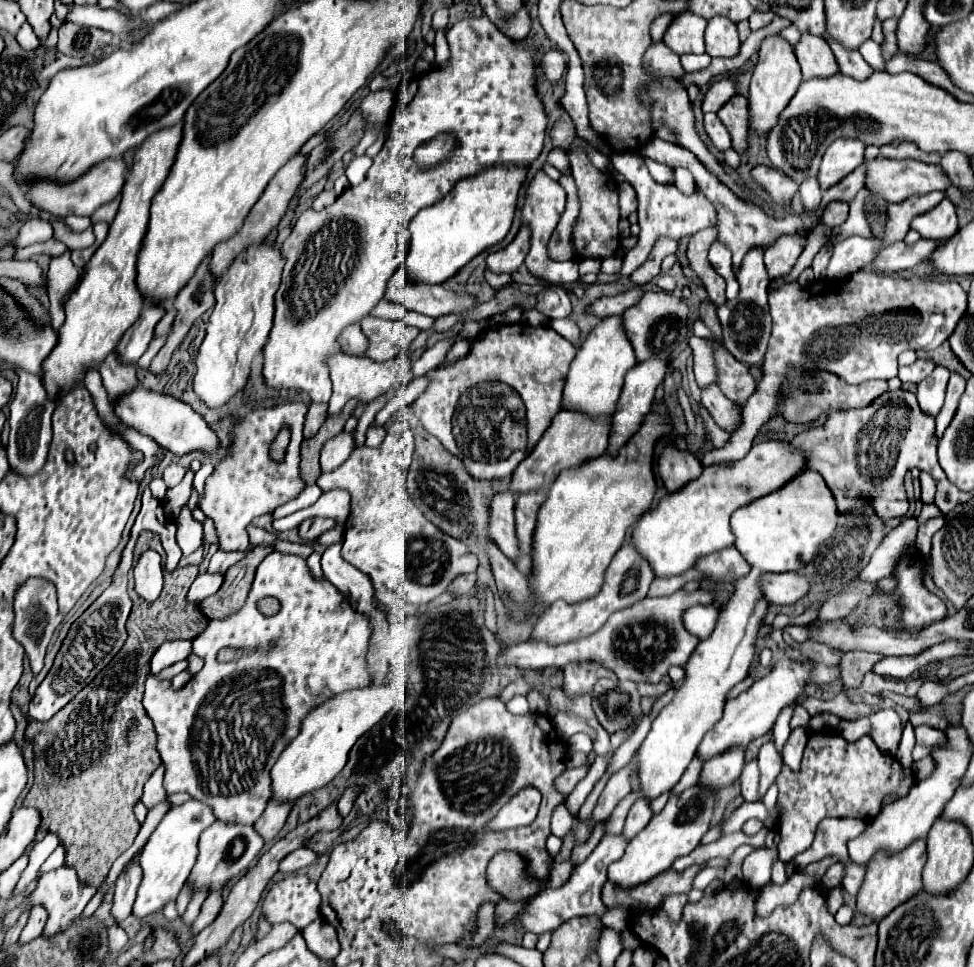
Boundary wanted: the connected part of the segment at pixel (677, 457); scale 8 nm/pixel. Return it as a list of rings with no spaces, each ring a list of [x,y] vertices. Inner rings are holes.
[[[674,446],[666,448],[658,460],[658,472],[668,492],[678,492],[682,484],[696,480],[702,474],[702,464],[692,452],[682,452]]]

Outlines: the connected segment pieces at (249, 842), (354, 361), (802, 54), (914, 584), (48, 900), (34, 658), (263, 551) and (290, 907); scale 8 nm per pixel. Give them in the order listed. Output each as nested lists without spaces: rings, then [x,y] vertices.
[[[216,820],[212,826],[208,826],[202,832],[198,848],[200,848],[200,854],[192,868],[192,874],[188,878],[194,886],[194,894],[206,886],[210,886],[210,890],[226,886],[232,878],[242,874],[250,866],[250,862],[260,854],[260,850],[264,848],[264,840],[248,824],[230,824],[230,822]]]
[[[336,352],[334,356],[330,356],[330,360],[326,360],[326,366],[330,368],[330,380],[332,380],[332,398],[328,404],[328,414],[340,414],[342,406],[350,400],[356,398],[362,404],[370,404],[372,400],[376,400],[378,396],[386,394],[386,392],[396,392],[400,388],[406,388],[412,380],[412,364],[408,360],[404,360],[402,356],[388,360],[388,362],[372,362],[366,356],[350,356],[344,352]]]
[[[804,32],[802,40],[796,44],[796,58],[802,66],[804,80],[826,78],[840,72],[826,40],[820,36],[812,36],[808,32]]]
[[[912,554],[904,556],[896,568],[898,586],[894,594],[902,600],[902,624],[922,628],[938,622],[946,616],[944,602],[930,594],[922,584],[922,560],[914,560]]]
[[[62,866],[62,868],[50,870],[50,872],[42,874],[42,878],[38,880],[38,886],[34,888],[32,894],[28,894],[28,896],[24,898],[22,906],[18,906],[16,910],[12,910],[8,916],[5,916],[4,930],[7,931],[10,926],[18,920],[22,908],[30,902],[30,904],[44,904],[44,908],[48,910],[48,922],[46,922],[46,928],[44,928],[44,936],[54,936],[54,934],[58,934],[60,930],[64,930],[64,928],[72,922],[74,916],[80,916],[80,914],[82,914],[82,910],[86,908],[86,904],[92,900],[94,894],[96,894],[96,888],[90,886],[90,884],[80,882],[72,868]]]
[[[32,578],[28,580],[24,586],[20,586],[16,600],[14,600],[14,612],[16,612],[16,620],[14,620],[14,638],[24,646],[26,656],[30,658],[30,666],[32,666],[32,674],[38,676],[42,666],[44,666],[44,654],[46,654],[46,646],[54,634],[54,630],[58,628],[58,624],[62,622],[62,614],[58,612],[58,604],[56,604],[56,592],[54,586],[48,584],[46,580],[40,578]]]
[[[262,544],[250,546],[246,556],[240,562],[236,562],[234,566],[230,566],[228,572],[224,574],[222,588],[200,604],[202,612],[208,618],[226,618],[226,616],[234,614],[236,610],[240,610],[250,592],[250,584],[254,580],[254,572],[256,572],[258,564],[270,552],[274,552],[272,546],[262,546]]]
[[[304,874],[288,876],[276,882],[262,904],[262,916],[274,926],[290,922],[298,930],[304,930],[320,916],[320,896],[316,882]]]

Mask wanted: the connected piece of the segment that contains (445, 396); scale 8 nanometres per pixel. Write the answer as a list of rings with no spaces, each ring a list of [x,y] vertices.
[[[518,322],[518,324],[506,324],[500,330],[486,328],[473,342],[470,354],[464,360],[448,368],[436,368],[428,372],[430,384],[426,392],[414,400],[412,404],[414,414],[420,418],[422,426],[432,436],[436,436],[450,454],[462,456],[450,432],[450,416],[454,414],[458,396],[462,396],[466,388],[482,380],[502,380],[504,384],[510,384],[522,396],[522,402],[526,404],[526,422],[528,422],[528,432],[530,432],[528,448],[532,450],[536,442],[542,438],[542,434],[546,432],[546,428],[550,426],[550,420],[554,418],[558,408],[562,408],[560,404],[562,388],[564,388],[566,374],[574,356],[576,356],[574,346],[566,338],[556,334],[550,326],[532,328],[524,322]]]

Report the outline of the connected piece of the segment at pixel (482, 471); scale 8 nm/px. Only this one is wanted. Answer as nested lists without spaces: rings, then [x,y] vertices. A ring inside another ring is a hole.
[[[462,456],[462,462],[466,464],[468,472],[478,480],[504,478],[504,476],[512,476],[512,472],[514,472],[514,470],[506,470],[506,460],[502,460],[502,464],[474,464],[474,460],[466,460]]]

